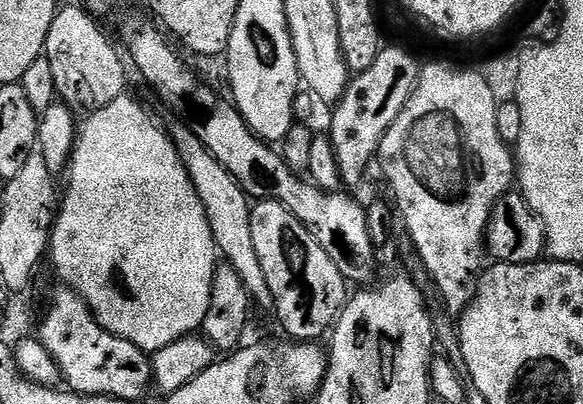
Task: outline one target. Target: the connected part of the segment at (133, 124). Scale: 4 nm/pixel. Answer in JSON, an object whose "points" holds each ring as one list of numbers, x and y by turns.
{"points":[[123,95,101,109,93,109,83,119,85,121,79,126,71,162,66,169,68,190,64,193,64,202,59,202,58,212,51,227,50,258,52,257,53,263,56,264,57,275,64,280,61,282,87,303,93,317,102,328,116,337,134,343,151,355,162,347,170,347,170,343,178,339,195,334,203,326,206,311,210,311,210,291,218,264,210,223,206,223,202,199,198,199,198,191,194,191,194,183,190,183,190,175,178,155,175,140,164,130,163,123,142,102,135,101,130,95]]}

